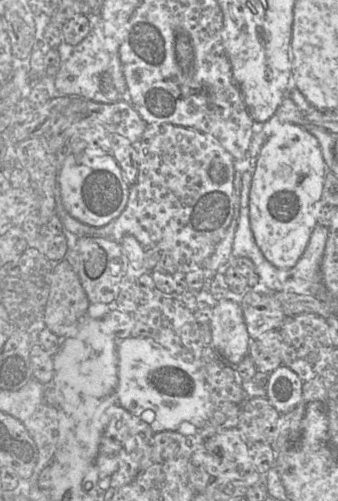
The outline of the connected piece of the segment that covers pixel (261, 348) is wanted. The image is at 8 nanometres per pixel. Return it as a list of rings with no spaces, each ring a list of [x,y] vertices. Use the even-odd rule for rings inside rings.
[[[271,330],[250,341],[249,353],[257,370],[271,373],[282,361],[282,338],[278,330]]]

